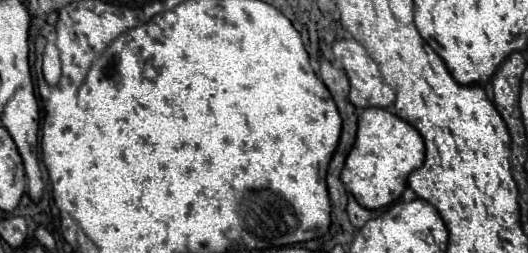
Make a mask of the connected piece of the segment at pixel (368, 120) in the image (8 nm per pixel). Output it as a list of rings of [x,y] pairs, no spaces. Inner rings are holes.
[[[370,106],[360,116],[358,138],[354,148],[348,152],[340,180],[350,188],[358,204],[370,210],[383,209],[402,196],[408,174],[424,162],[424,150],[424,140],[410,122],[386,108]]]

